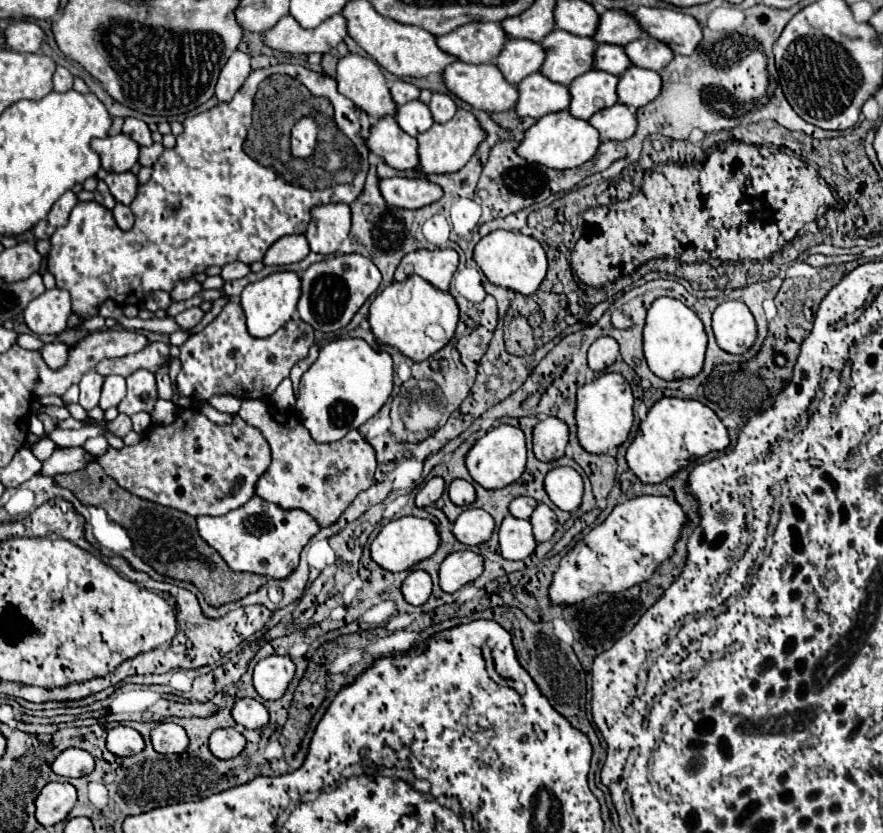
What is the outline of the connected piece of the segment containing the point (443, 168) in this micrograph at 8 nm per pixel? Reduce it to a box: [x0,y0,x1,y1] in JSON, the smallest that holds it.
[417,110,485,174]

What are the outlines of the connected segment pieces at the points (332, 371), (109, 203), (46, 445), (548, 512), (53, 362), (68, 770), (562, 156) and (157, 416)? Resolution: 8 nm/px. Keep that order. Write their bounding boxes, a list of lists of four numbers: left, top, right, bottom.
[[295,338,393,444],[95,180,115,210],[33,438,55,462],[531,504,557,542],[39,342,69,370],[53,748,95,778],[517,110,599,170],[151,400,177,426]]

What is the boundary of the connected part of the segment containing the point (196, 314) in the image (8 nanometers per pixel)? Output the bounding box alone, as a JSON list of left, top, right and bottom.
[175,308,203,328]

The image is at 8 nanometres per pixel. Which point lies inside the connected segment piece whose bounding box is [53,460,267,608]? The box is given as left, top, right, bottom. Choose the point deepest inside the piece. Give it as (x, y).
(166, 539)

